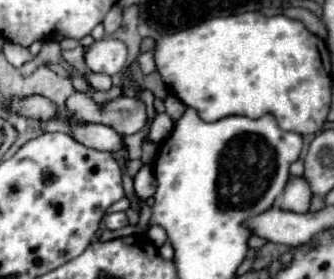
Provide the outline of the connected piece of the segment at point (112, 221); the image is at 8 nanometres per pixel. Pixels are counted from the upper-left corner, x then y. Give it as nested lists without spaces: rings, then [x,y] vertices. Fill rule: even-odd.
[[[113,212],[113,214],[107,214],[103,222],[105,222],[105,226],[107,226],[109,230],[119,230],[119,228],[125,228],[125,226],[129,224],[125,212]]]

